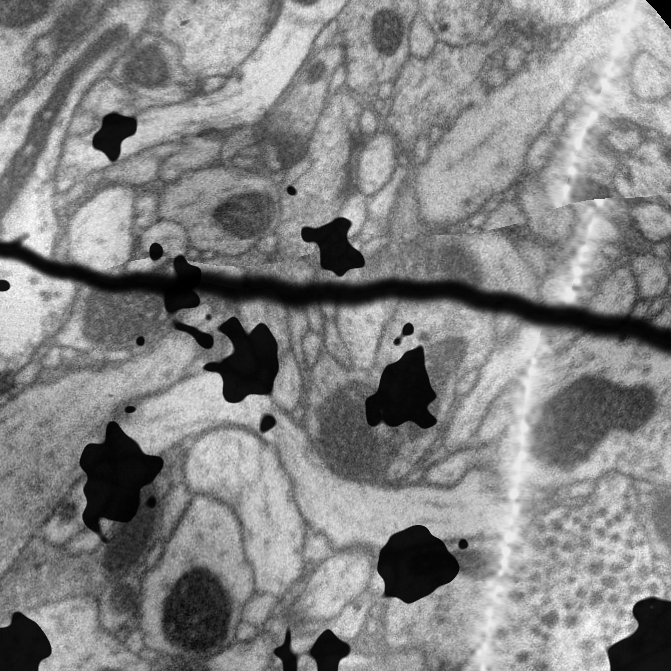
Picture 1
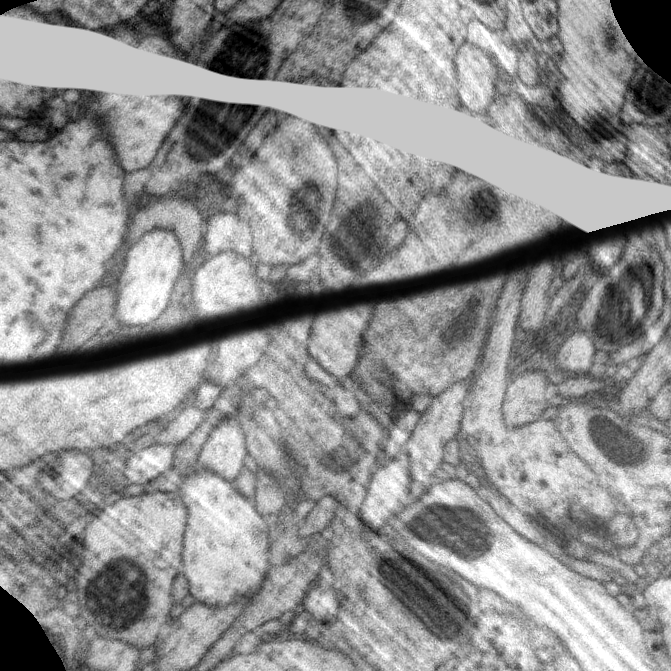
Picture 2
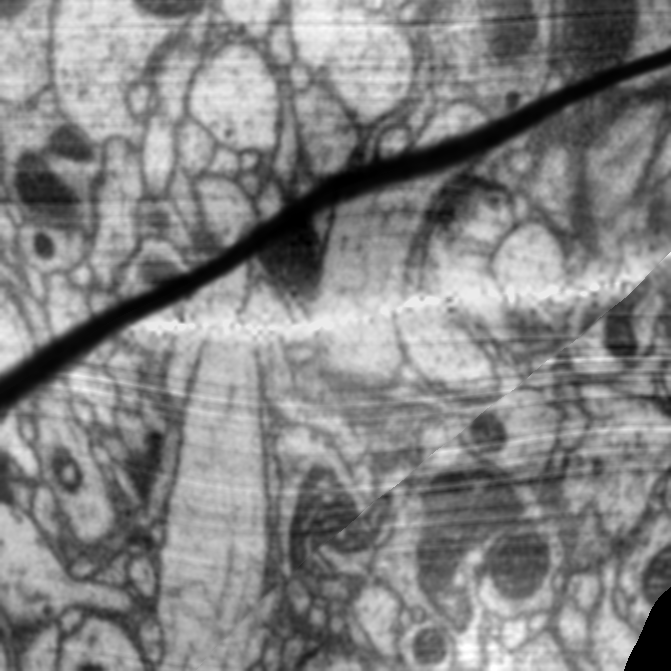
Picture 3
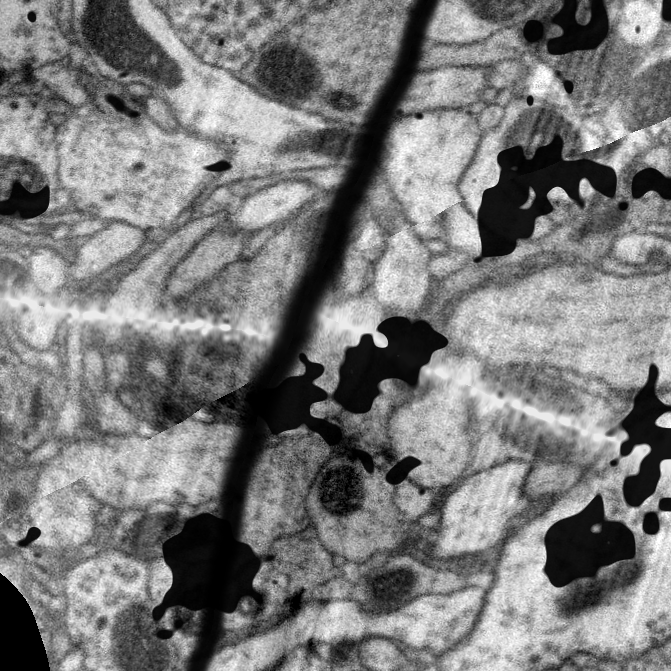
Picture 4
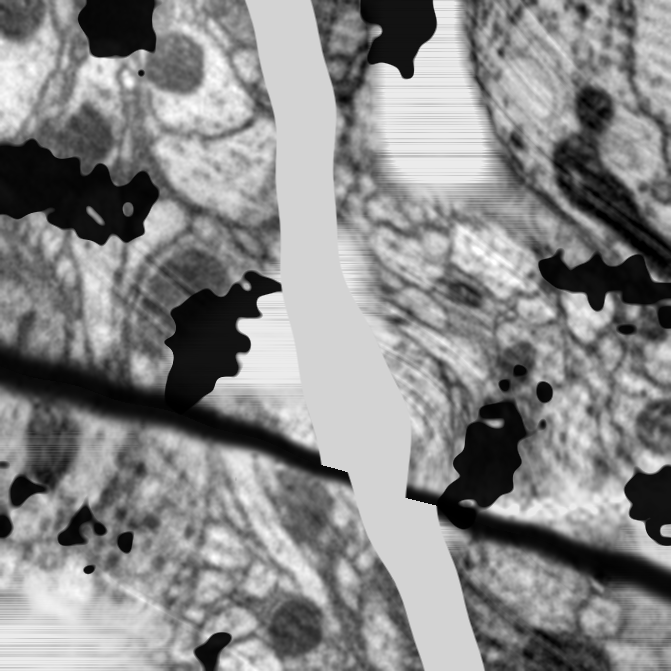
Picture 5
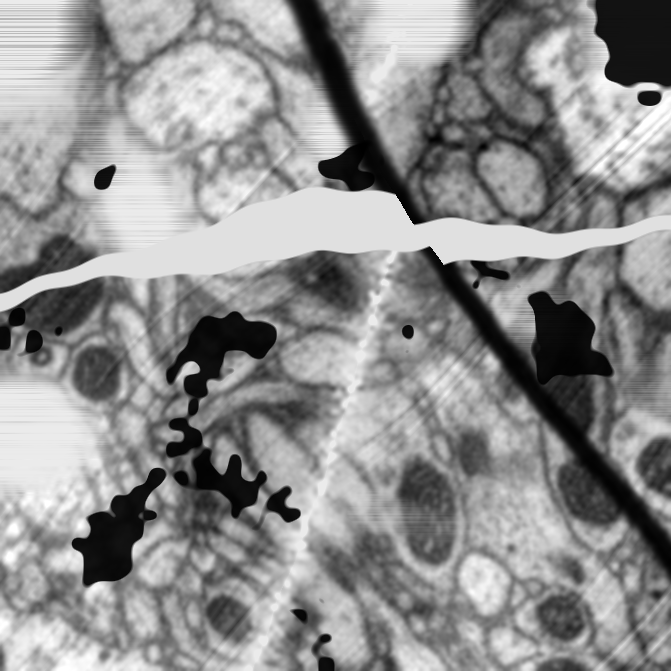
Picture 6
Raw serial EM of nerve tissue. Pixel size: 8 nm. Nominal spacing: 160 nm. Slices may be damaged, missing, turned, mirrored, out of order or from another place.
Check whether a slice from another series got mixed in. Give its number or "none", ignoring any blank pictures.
none

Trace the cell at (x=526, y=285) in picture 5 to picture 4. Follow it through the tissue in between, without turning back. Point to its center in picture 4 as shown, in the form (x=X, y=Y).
(x=427, y=439)

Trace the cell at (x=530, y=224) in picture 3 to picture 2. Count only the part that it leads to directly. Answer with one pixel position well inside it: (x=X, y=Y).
(x=146, y=287)

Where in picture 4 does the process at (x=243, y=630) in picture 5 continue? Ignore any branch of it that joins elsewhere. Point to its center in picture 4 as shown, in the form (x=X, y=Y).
(x=38, y=326)

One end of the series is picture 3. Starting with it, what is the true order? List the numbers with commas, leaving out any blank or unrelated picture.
3, 6, 2, 4, 1, 5

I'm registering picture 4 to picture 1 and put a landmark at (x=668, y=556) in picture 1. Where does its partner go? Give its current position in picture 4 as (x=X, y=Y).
(x=135, y=6)

